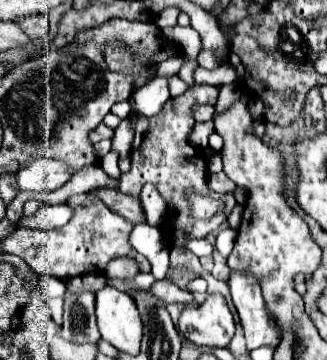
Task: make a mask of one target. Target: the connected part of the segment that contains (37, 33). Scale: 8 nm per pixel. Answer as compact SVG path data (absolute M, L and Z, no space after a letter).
M27 16L27 18L17 20L17 24L29 38L35 38L35 40L47 38L47 34L49 34L49 18L47 16Z

